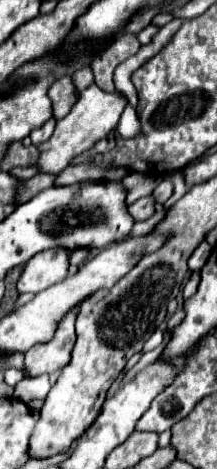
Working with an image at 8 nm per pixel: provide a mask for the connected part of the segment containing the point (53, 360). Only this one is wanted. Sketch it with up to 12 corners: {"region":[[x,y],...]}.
{"region":[[67,311],[49,343],[25,353],[33,377],[69,363],[75,343],[77,311]]}

